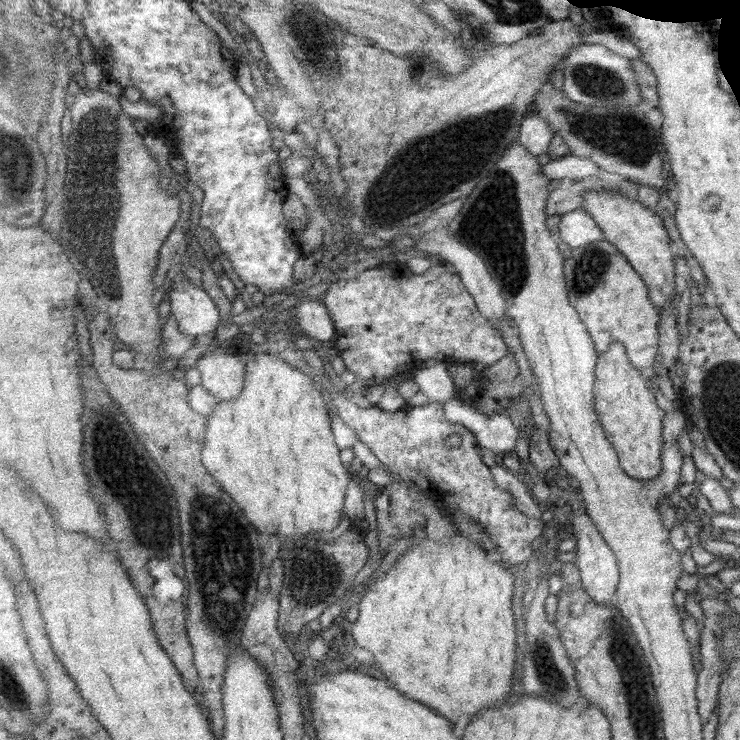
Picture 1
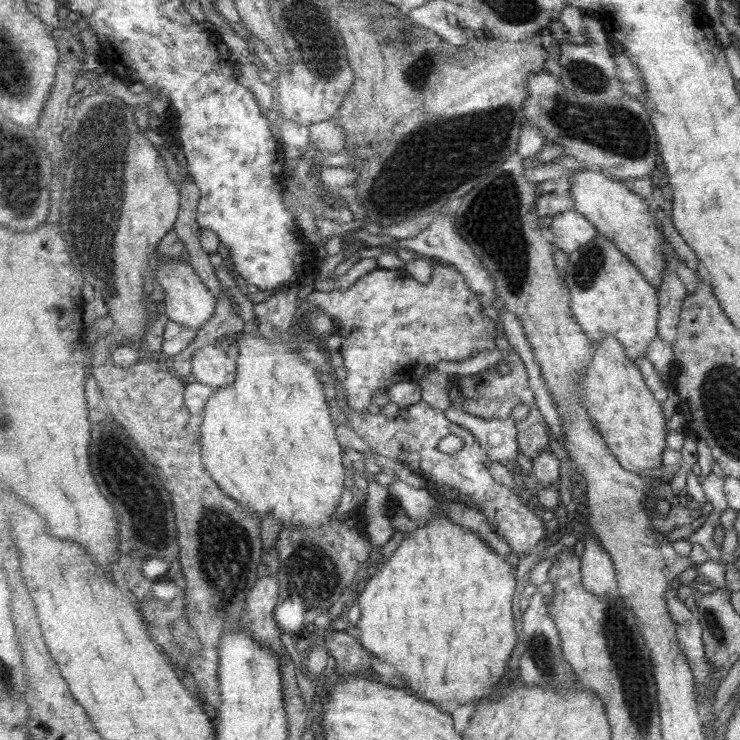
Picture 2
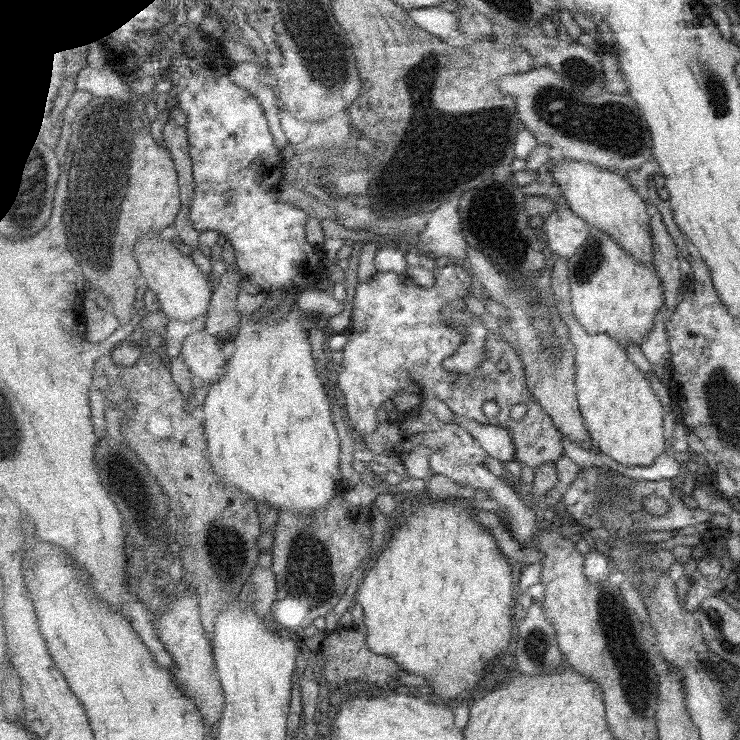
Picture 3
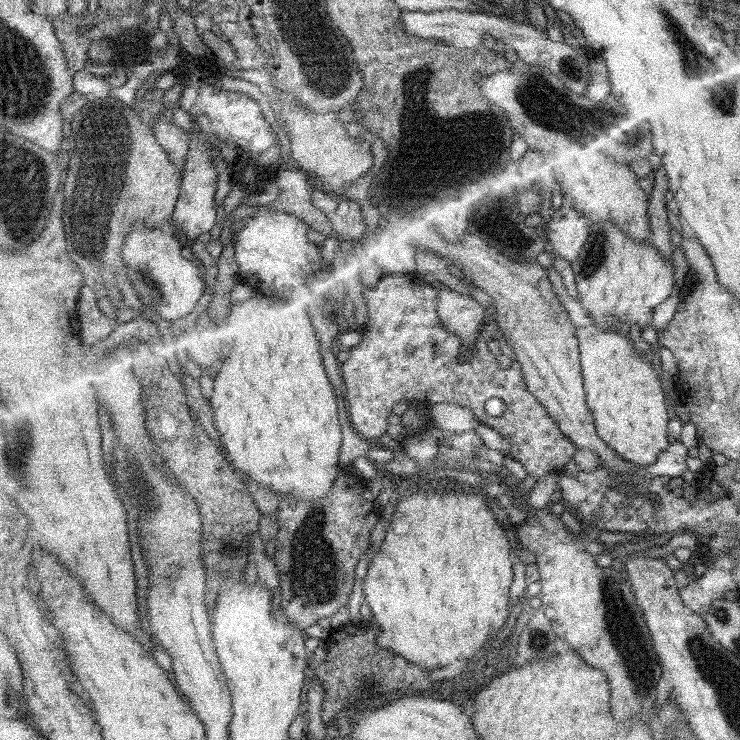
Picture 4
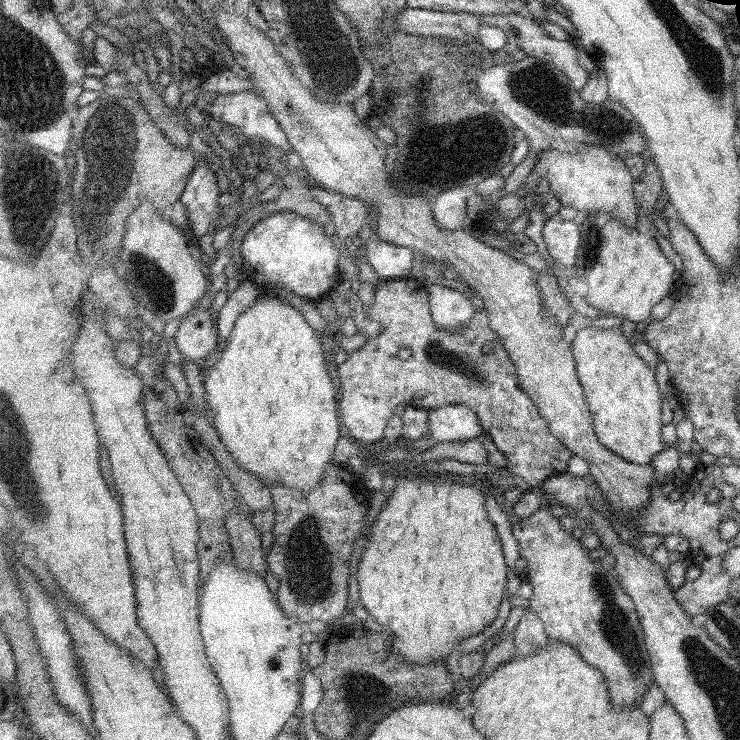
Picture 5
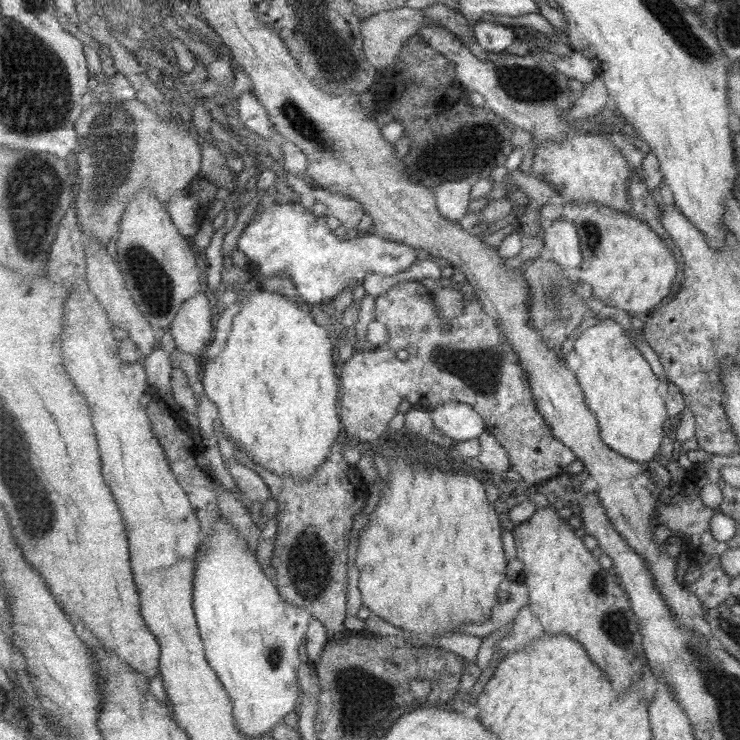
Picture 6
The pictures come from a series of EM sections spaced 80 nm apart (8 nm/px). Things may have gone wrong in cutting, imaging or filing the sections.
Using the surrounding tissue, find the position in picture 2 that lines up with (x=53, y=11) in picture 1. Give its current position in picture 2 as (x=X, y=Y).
(x=53, y=11)

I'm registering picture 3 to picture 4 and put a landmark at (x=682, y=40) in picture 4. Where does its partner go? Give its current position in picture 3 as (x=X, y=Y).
(x=687, y=38)

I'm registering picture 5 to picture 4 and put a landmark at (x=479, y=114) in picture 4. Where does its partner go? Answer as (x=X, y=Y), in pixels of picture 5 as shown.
(x=484, y=112)

